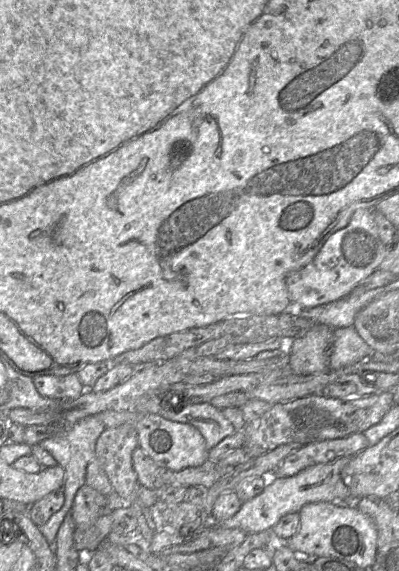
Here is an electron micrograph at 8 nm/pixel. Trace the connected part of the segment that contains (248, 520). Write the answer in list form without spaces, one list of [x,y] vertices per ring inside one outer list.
[[[341,457],[328,463],[312,465],[293,476],[270,475],[263,491],[243,502],[234,516],[221,522],[213,517],[209,526],[221,525],[226,528],[240,528],[248,534],[259,533],[271,530],[283,516],[298,513],[308,503],[350,500],[350,490],[341,477],[341,472],[350,459],[351,457]]]

